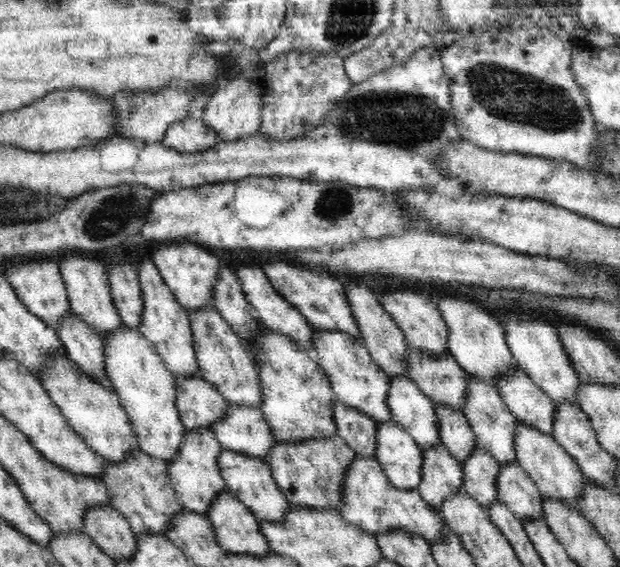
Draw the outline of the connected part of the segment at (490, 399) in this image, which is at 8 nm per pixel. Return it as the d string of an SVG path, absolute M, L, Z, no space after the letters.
M468 373L468 396L466 396L462 412L475 433L477 448L491 455L502 466L517 463L515 439L519 430L519 421L517 416L510 413L508 405L504 404L496 387Z

